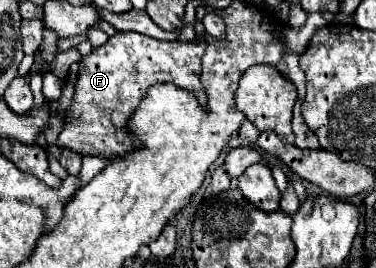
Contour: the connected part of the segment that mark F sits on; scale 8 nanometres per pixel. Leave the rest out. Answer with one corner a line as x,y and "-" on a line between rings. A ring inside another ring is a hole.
115,33
109,41
91,55
83,57
79,67
79,81
75,87
73,103
67,113
67,123
59,133
57,145
69,147
79,155
115,157
143,147
143,143
129,131
129,119
147,95
147,87
157,83
173,83
191,91
203,109
207,97
199,83
201,57
207,49
205,41
157,41
141,33

